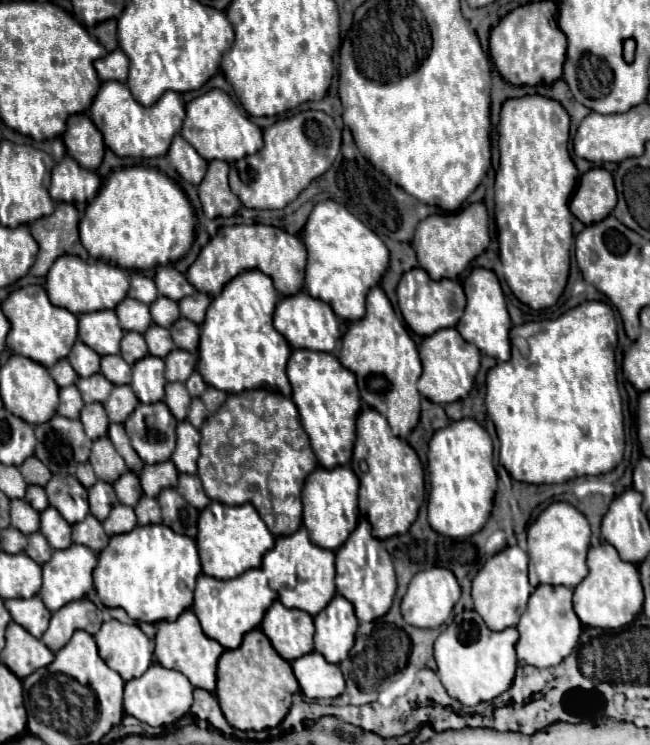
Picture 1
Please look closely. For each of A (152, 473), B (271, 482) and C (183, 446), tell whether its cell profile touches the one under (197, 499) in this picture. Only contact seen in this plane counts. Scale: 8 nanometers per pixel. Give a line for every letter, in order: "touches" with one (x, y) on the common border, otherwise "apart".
A: touches (177, 480)
B: touches (203, 489)
C: touches (188, 473)

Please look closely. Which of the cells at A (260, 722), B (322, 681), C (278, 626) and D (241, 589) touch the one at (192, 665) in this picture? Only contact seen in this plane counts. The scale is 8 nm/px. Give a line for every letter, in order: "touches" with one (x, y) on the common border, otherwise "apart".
A: touches (216, 670)
B: apart
C: apart
D: touches (203, 630)

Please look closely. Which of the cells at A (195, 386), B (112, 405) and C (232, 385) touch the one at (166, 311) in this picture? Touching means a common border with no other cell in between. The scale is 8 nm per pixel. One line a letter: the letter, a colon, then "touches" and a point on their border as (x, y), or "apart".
A: apart
B: apart
C: apart

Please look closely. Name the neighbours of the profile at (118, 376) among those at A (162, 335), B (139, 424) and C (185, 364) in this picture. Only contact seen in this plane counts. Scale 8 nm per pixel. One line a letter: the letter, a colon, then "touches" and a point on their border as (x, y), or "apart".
A: apart
B: apart
C: apart

